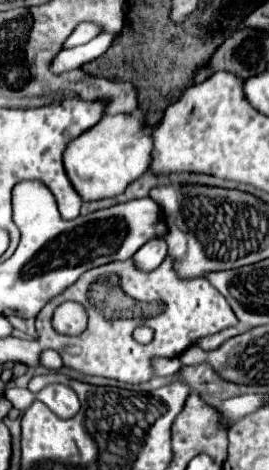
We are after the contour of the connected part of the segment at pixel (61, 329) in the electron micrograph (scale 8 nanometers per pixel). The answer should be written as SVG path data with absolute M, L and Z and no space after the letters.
M67 301L55 309L51 325L57 333L79 335L87 327L87 311L77 301L75 303Z

